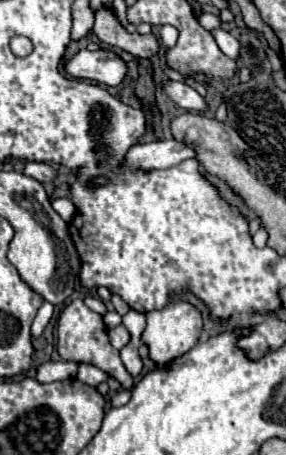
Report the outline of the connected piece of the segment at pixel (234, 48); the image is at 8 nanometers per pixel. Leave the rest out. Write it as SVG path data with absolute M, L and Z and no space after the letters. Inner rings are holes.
M216 29L216 31L212 31L212 35L214 35L214 39L216 39L216 43L218 43L218 47L220 47L220 51L222 51L224 55L228 55L230 59L236 59L236 57L238 57L240 43L238 43L228 31Z

